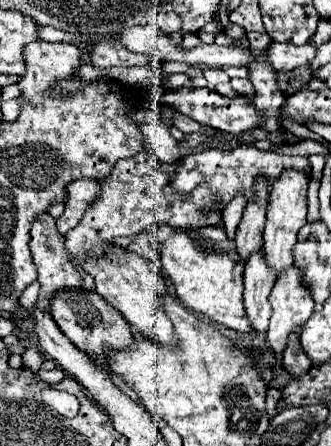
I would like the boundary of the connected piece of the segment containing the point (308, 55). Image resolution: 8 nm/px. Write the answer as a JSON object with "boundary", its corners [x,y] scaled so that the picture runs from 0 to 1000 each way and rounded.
{"boundary":[[[825,94],[807,108],[807,139],[813,148],[825,148],[831,161],[873,161],[897,148],[940,139],[946,130],[952,130],[952,103],[940,99],[891,103],[891,99]]]}

